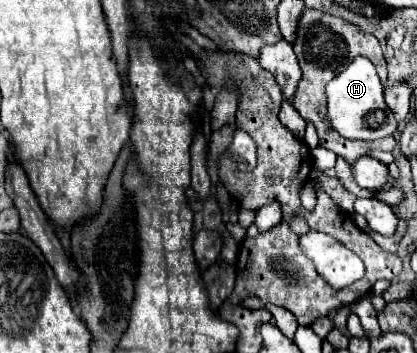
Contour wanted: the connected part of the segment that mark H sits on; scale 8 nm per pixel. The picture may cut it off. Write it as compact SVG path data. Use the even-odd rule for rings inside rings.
M357 56L349 68L345 68L327 84L327 108L333 128L351 140L379 140L395 134L397 130L393 112L387 112L387 104L383 100L383 84L375 72L375 66L363 56Z

